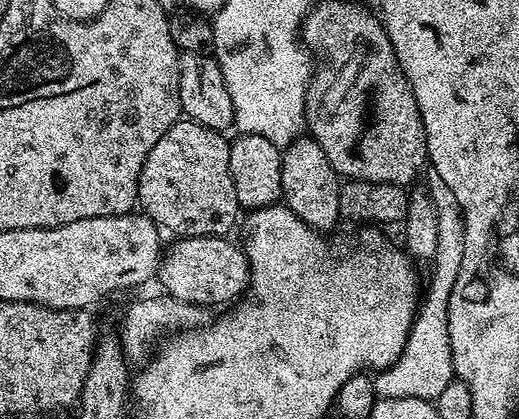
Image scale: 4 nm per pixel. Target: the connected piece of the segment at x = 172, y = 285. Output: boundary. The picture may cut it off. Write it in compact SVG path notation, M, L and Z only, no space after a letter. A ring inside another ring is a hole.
M227 236L181 237L163 250L158 270L158 282L167 296L191 305L231 306L245 294L248 285L248 260L244 250ZM233 300L233 301L232 301ZM232 301L232 302L231 302Z

